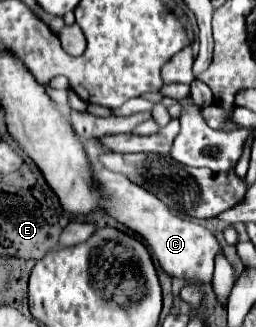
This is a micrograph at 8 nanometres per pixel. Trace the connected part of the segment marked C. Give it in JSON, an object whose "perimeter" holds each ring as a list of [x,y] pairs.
{"perimeter":[[[88,139],[86,153],[92,163],[94,179],[108,193],[108,201],[106,201],[108,215],[120,221],[122,225],[126,225],[128,229],[132,229],[134,233],[138,233],[146,241],[146,247],[150,249],[150,253],[158,259],[160,267],[170,277],[210,283],[212,273],[214,273],[214,257],[222,253],[218,239],[198,219],[183,212],[178,213],[178,211],[168,209],[160,199],[156,199],[156,195],[152,195],[150,191],[144,191],[144,187],[132,183],[126,175],[112,173],[106,167],[102,167],[98,161],[102,147],[96,139]]]}

